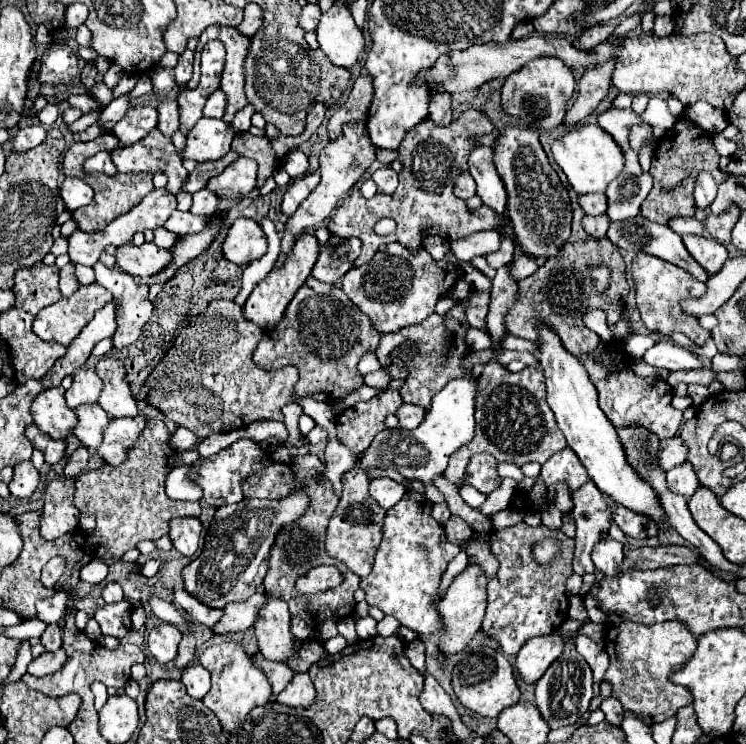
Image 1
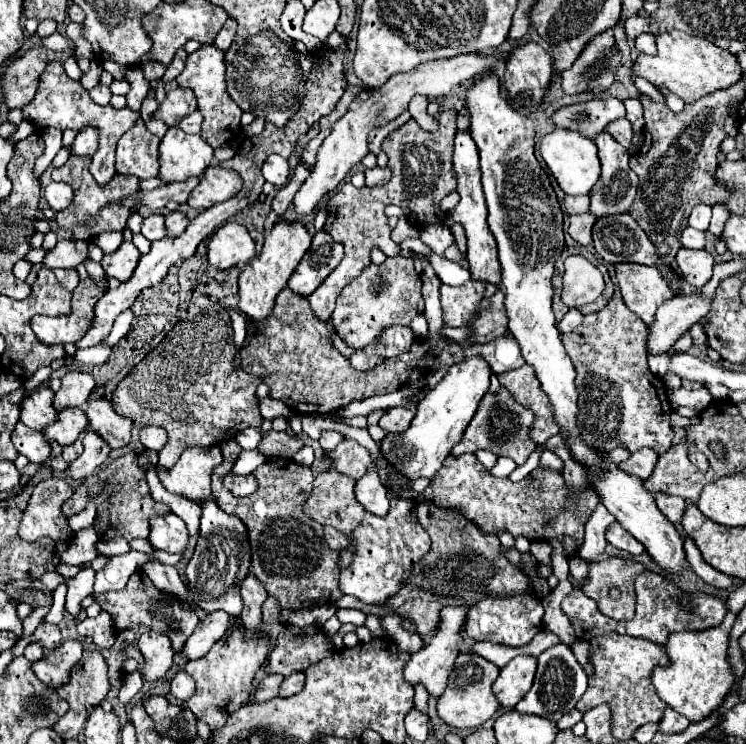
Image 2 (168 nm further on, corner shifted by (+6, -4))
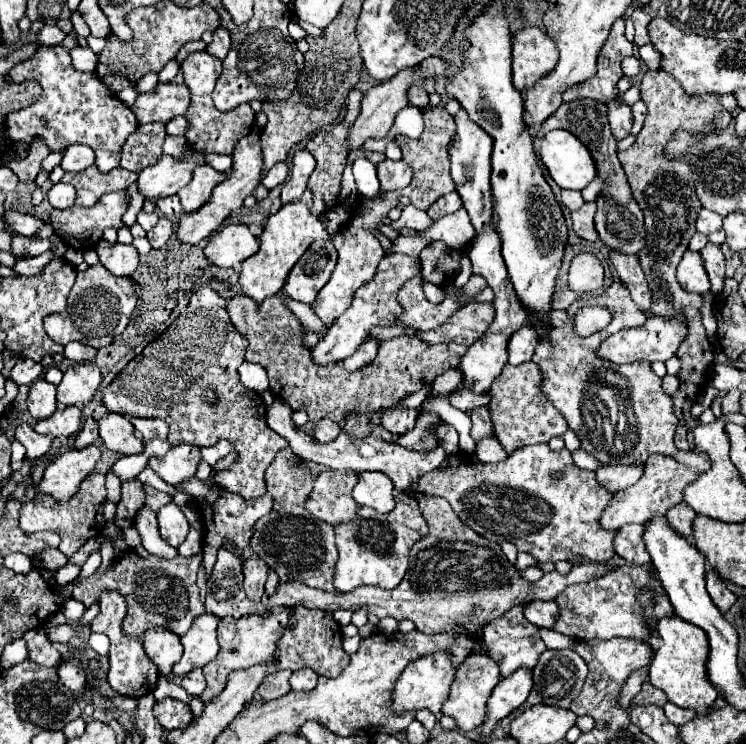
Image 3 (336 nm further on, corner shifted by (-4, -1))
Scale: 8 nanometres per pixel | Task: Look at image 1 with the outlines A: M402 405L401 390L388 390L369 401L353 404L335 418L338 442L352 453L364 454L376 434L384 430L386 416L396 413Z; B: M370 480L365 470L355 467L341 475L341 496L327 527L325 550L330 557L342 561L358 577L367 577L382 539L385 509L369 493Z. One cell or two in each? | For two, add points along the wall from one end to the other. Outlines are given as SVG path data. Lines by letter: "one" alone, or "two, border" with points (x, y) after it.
A: one
B: one

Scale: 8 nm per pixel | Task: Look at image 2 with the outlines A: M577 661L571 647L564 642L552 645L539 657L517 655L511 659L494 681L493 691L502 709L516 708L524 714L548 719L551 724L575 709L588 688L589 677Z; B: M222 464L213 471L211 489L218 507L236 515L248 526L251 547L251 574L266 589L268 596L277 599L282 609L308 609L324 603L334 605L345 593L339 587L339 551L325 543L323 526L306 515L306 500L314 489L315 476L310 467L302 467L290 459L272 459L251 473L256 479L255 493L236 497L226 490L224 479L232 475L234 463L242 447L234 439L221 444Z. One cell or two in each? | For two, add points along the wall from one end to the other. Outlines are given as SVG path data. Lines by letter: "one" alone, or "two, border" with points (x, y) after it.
A: two, border (537, 658), (531, 687), (514, 705), (515, 707)
B: one

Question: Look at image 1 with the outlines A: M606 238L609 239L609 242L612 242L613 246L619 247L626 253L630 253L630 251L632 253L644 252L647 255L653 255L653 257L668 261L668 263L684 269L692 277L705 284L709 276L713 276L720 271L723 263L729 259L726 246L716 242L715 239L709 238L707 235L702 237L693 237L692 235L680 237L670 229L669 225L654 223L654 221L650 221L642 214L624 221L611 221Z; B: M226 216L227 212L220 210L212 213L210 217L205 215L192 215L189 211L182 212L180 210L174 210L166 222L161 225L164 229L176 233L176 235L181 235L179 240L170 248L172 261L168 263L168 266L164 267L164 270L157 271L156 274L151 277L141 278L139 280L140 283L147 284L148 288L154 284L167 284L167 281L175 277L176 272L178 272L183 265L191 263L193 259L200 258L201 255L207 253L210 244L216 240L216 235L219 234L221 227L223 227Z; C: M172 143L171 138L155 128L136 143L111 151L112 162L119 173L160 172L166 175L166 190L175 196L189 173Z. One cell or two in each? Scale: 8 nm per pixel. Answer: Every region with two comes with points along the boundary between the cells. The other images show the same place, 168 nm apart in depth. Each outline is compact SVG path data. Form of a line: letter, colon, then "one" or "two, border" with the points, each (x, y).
A: two, border (681, 237), (687, 252), (708, 276)
B: two, border (210, 217), (201, 230), (181, 236)
C: one

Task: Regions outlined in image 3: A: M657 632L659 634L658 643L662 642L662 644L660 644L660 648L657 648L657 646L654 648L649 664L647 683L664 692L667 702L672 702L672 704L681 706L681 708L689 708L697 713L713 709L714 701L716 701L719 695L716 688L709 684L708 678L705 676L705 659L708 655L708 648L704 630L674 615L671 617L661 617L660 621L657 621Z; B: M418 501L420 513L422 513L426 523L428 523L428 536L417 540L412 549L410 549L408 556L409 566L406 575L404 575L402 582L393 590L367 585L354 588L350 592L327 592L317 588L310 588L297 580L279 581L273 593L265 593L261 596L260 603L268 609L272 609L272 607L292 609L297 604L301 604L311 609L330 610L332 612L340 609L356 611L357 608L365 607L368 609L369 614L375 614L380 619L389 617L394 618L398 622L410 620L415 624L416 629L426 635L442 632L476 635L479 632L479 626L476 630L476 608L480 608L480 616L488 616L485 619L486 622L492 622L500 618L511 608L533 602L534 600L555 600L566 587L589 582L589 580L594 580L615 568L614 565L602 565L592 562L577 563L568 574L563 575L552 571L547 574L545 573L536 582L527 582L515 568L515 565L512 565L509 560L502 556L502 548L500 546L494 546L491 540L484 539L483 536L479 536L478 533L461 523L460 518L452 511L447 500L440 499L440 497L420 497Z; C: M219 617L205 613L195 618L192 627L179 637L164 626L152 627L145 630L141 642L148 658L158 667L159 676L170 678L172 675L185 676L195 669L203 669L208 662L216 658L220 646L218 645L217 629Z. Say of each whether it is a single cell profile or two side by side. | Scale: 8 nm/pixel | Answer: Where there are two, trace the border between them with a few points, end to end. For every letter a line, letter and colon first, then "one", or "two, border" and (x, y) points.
A: one
B: one
C: two, border (180, 637), (179, 642), (182, 652), (179, 659), (169, 670), (171, 675)

